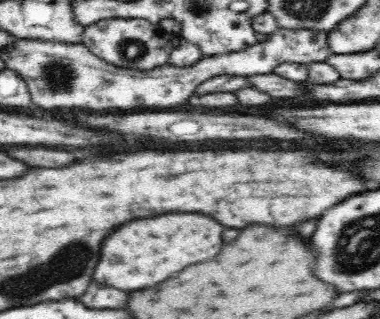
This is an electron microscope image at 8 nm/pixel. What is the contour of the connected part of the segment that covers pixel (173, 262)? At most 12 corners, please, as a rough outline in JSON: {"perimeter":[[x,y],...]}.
{"perimeter":[[200,213],[130,221],[102,243],[94,281],[158,285],[224,247]]}

